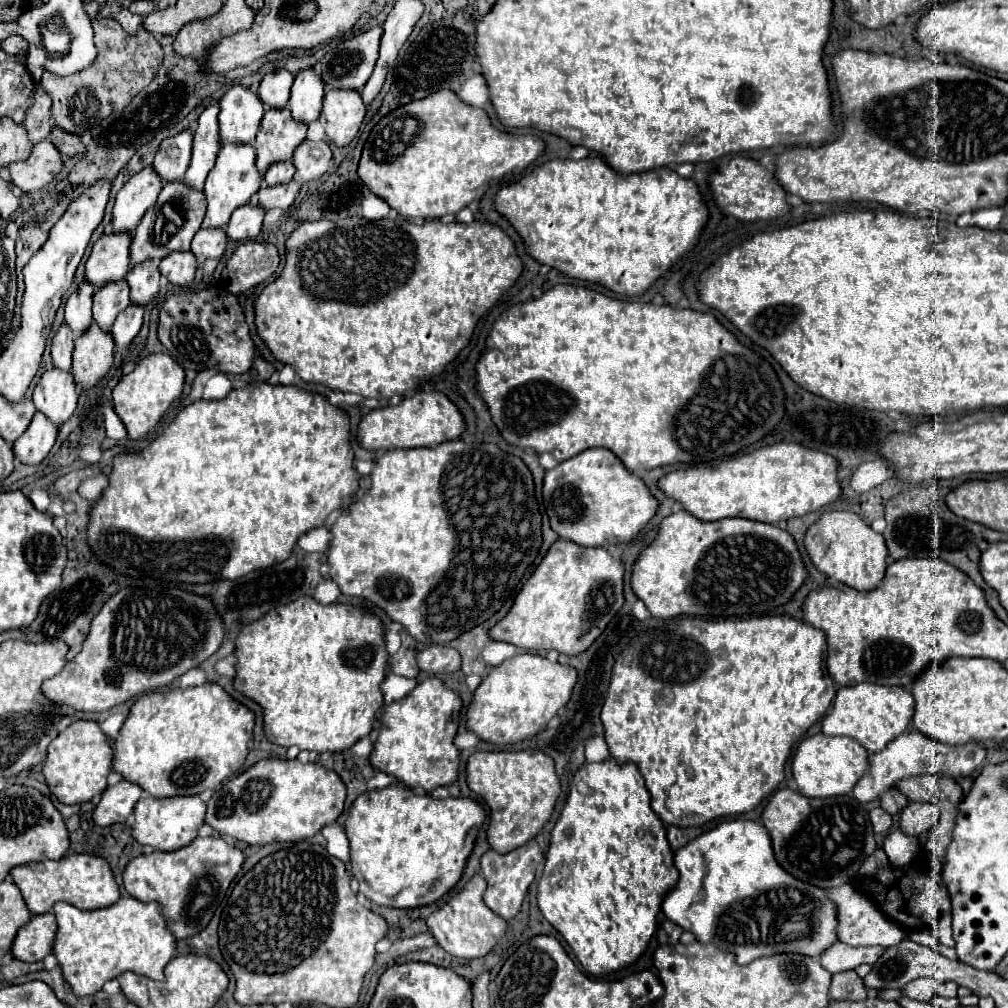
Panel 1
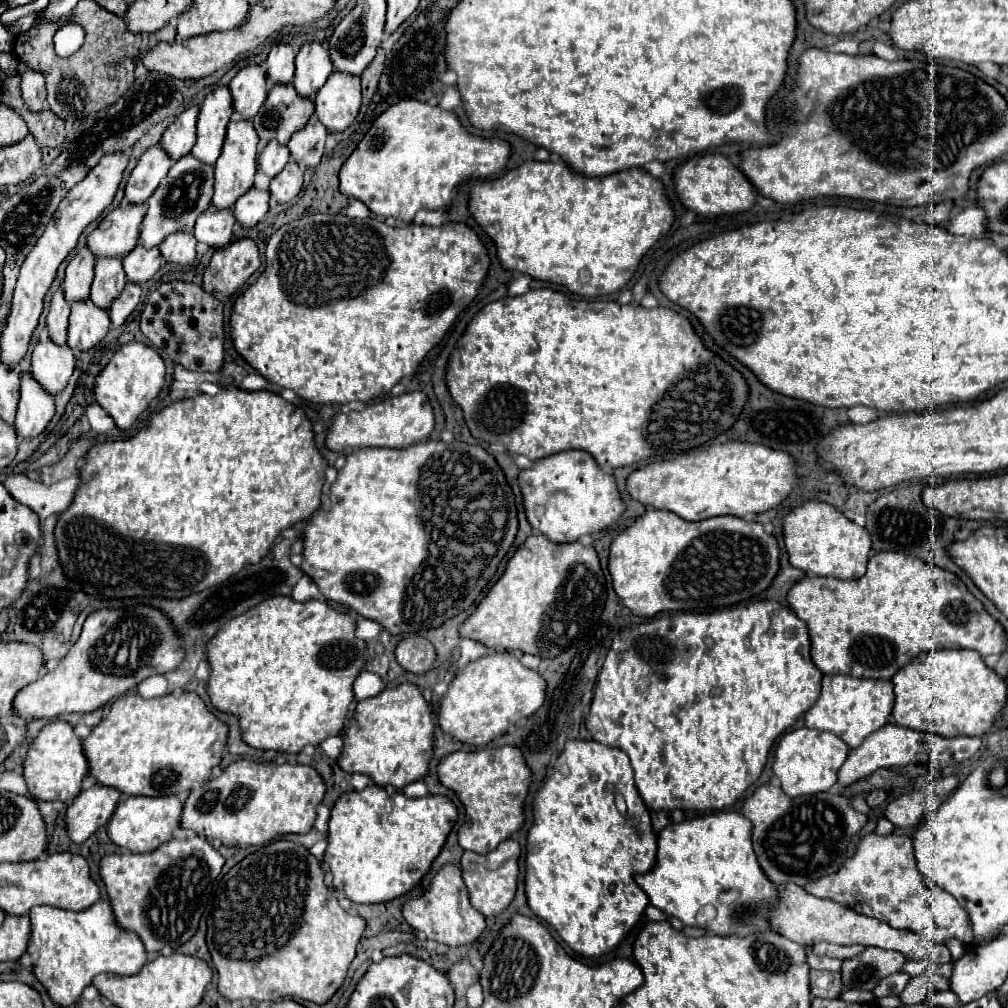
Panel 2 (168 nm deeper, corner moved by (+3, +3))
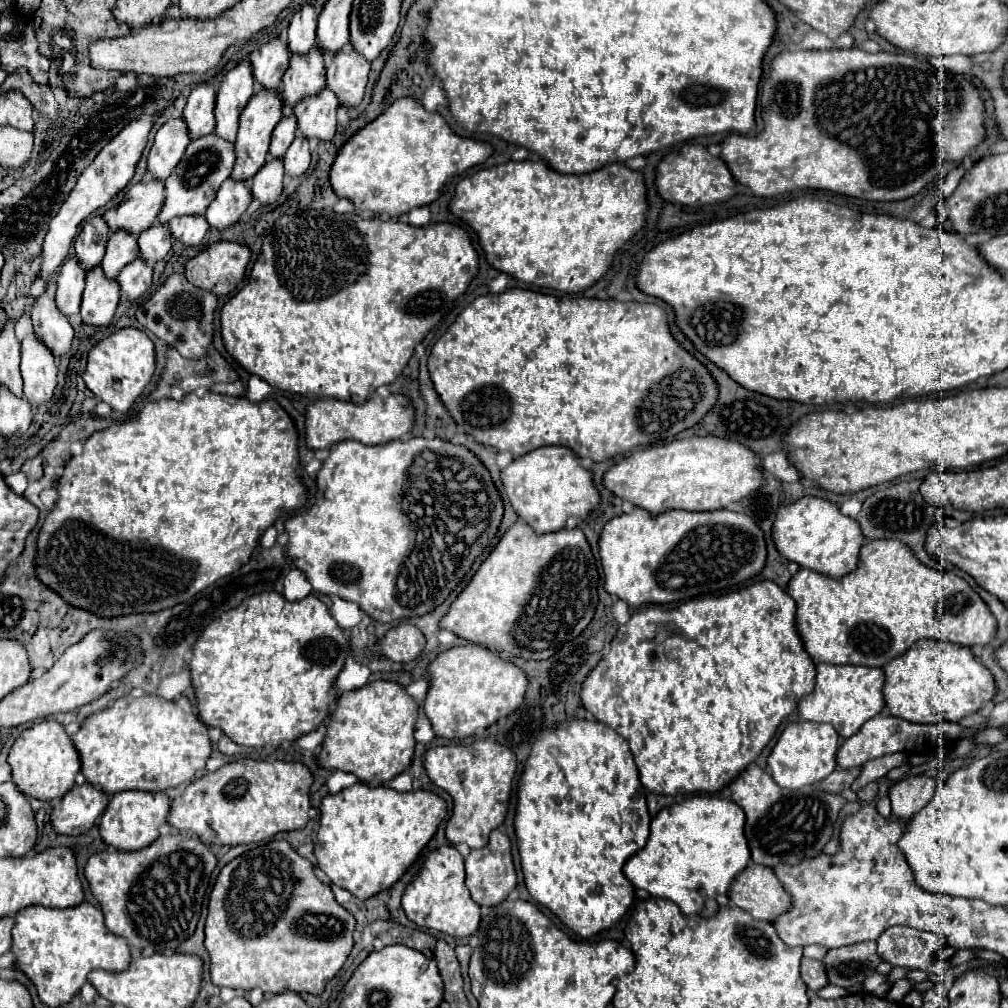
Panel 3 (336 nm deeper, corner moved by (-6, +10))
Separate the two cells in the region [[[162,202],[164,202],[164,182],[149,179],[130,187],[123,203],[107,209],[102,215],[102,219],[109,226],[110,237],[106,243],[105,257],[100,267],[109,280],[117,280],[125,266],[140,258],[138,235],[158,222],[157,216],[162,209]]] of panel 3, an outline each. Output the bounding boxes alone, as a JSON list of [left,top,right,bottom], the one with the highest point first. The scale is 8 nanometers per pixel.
[[102,179,164,236],[101,232,140,280]]

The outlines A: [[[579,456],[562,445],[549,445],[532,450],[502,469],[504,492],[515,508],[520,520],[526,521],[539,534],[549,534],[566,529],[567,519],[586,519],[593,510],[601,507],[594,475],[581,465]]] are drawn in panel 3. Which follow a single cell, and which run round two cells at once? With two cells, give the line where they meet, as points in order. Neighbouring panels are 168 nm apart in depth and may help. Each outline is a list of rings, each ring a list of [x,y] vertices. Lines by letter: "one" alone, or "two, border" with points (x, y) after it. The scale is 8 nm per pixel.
A: one

